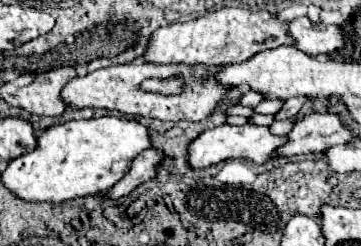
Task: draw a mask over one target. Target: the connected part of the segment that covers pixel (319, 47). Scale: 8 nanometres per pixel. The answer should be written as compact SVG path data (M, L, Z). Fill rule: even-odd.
M299 17L287 23L287 33L295 39L295 47L307 55L333 53L343 47L345 37L339 25L313 25L309 17Z

